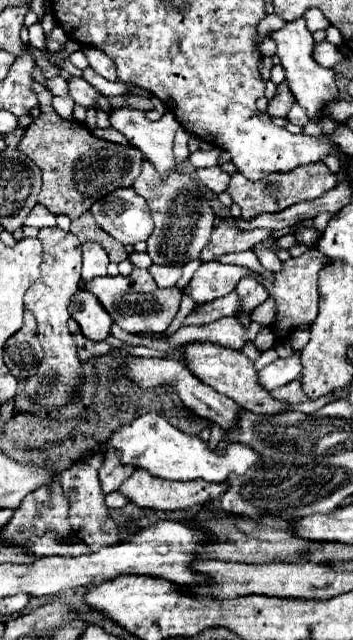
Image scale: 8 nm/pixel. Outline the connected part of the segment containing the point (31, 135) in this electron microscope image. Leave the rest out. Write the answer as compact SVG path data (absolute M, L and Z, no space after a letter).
M33 83L33 89L42 113L27 127L19 149L33 159L43 173L39 203L43 203L55 215L65 213L75 219L89 211L89 207L107 193L133 185L143 163L143 153L139 153L139 149L97 139L87 127L61 119L53 109L53 95L39 83Z

